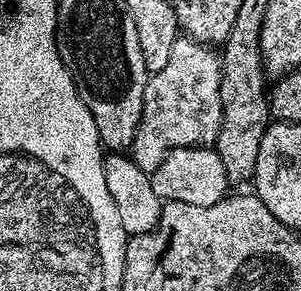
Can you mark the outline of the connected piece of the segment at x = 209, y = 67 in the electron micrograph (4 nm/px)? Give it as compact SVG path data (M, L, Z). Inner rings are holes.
M184 35L178 36L175 47L171 47L171 56L167 58L167 67L152 74L145 85L143 111L137 134L131 146L133 162L145 173L153 173L163 163L170 149L200 145L209 147L216 142L221 130L221 58L216 48L201 44Z

